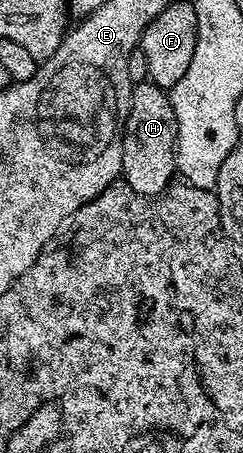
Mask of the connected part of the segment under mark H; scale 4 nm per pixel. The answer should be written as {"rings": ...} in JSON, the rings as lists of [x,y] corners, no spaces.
{"rings":[[[149,79],[135,84],[130,90],[128,119],[122,132],[121,180],[145,197],[159,197],[170,188],[176,177],[176,151],[178,128],[176,111],[170,102],[169,92],[153,85]]]}

